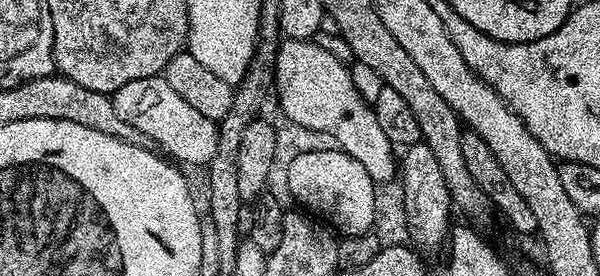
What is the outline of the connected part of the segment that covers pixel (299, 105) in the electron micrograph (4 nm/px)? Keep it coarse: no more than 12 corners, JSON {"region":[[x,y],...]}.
{"region":[[284,39],[274,97],[326,131],[376,183],[394,146],[351,71],[312,39]]}

